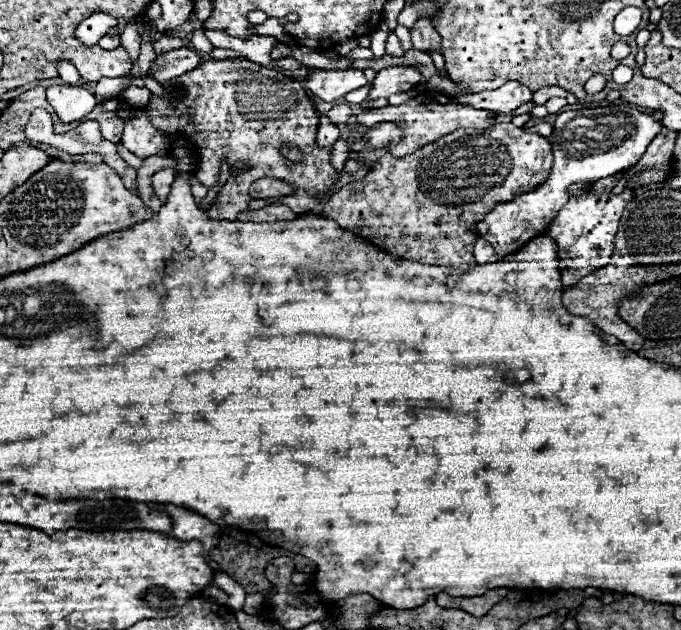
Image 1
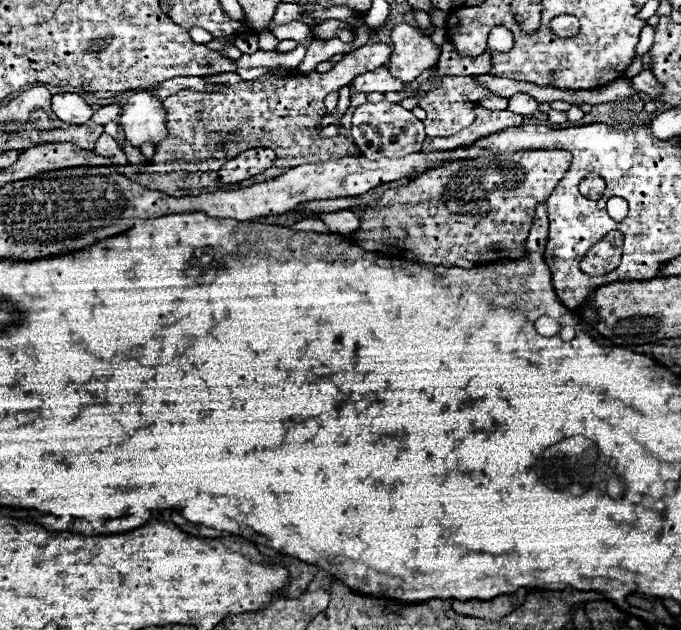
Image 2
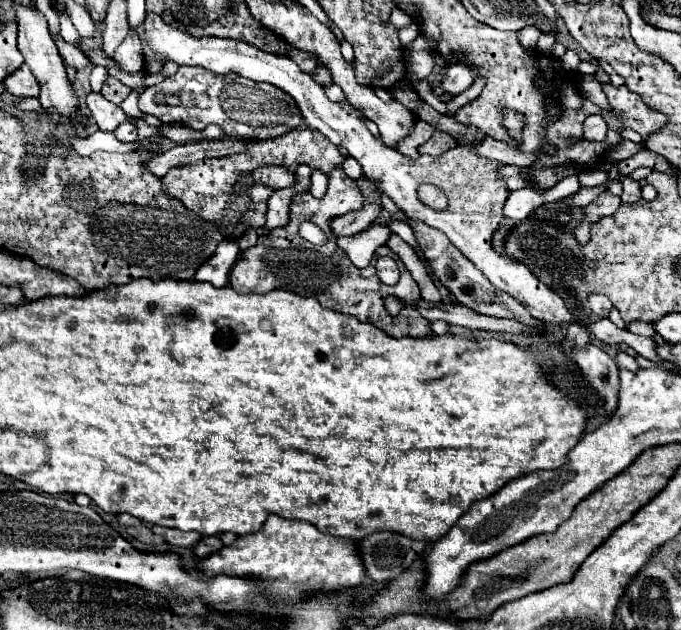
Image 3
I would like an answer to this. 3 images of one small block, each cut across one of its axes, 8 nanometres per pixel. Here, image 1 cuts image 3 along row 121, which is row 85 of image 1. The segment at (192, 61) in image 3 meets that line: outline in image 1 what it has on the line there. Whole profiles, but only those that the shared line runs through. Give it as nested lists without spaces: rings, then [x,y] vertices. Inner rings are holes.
[[[312,70],[306,76],[306,88],[324,102],[336,102],[344,94],[366,86],[368,80],[362,70]]]

